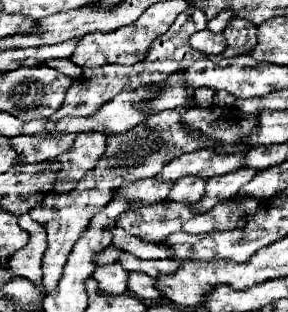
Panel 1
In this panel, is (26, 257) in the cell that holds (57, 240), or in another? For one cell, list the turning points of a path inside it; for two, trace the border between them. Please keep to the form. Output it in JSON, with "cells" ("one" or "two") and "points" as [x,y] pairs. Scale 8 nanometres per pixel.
{"cells":"two","points":[[29,212],[30,217],[40,223],[41,226],[44,226],[47,233],[47,247],[42,257],[43,277],[41,280],[45,294]]}

